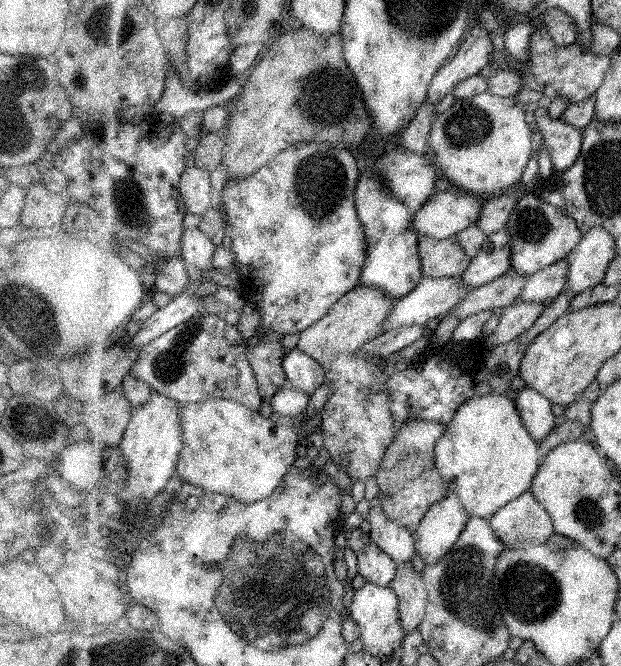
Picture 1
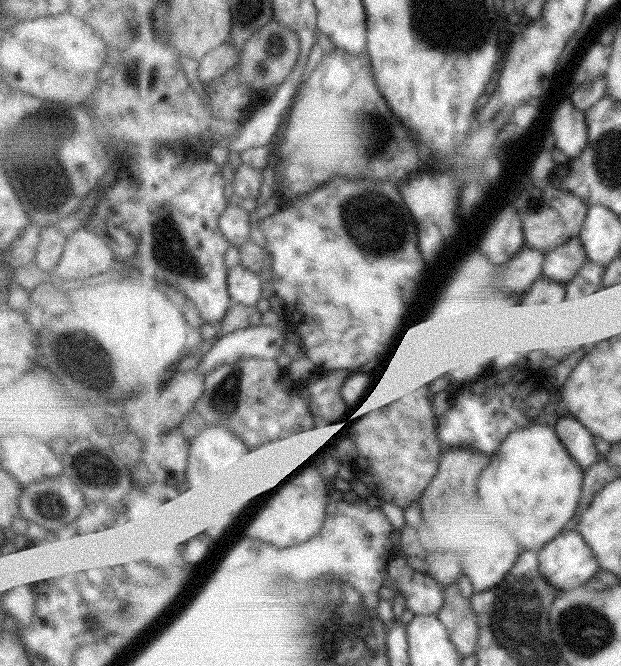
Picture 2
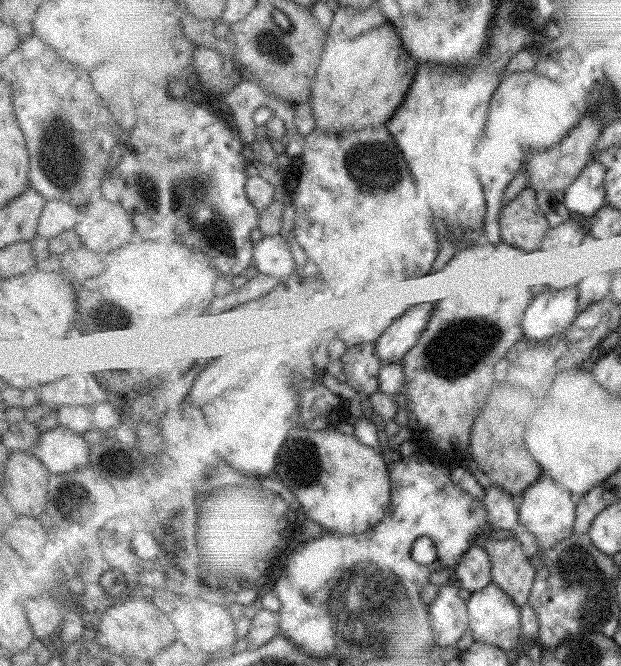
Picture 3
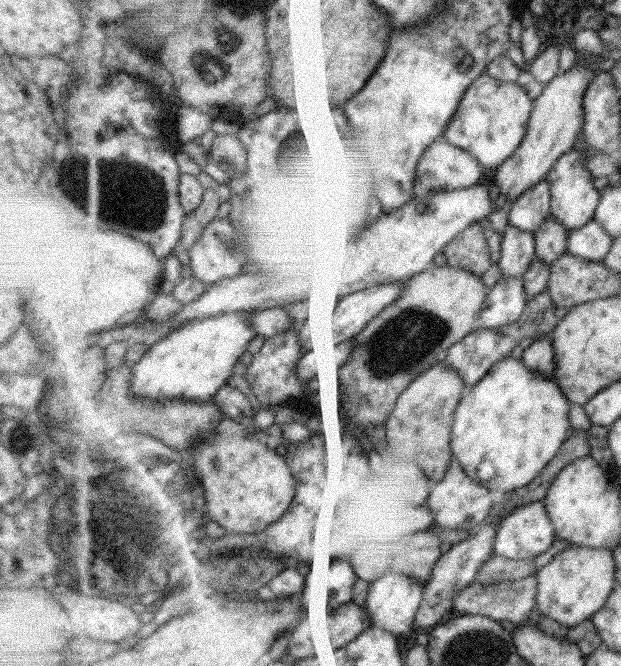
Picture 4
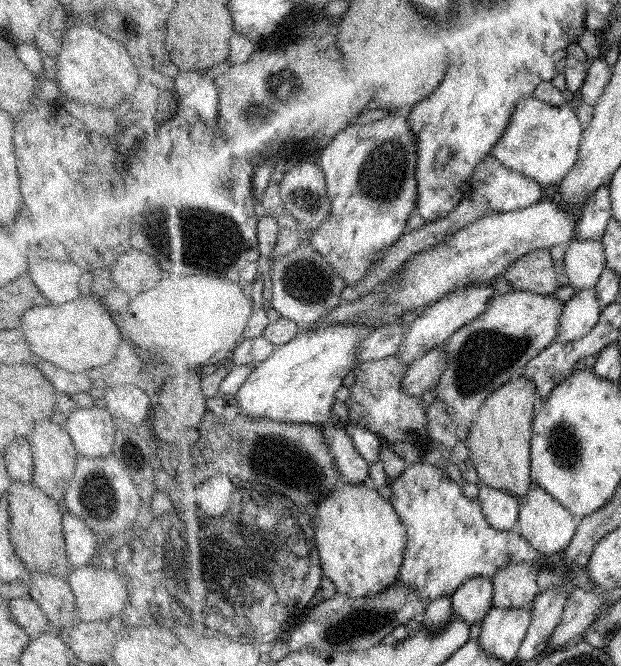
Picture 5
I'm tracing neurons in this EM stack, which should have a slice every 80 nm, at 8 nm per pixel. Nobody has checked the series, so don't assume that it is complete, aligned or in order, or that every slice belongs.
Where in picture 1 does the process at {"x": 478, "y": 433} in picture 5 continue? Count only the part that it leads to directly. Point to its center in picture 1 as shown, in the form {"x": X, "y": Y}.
{"x": 410, "y": 484}

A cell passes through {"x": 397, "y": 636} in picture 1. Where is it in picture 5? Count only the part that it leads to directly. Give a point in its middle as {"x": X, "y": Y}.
{"x": 503, "y": 633}

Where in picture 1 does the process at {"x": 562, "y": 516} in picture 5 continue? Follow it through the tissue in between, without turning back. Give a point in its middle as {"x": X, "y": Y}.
{"x": 437, "y": 533}

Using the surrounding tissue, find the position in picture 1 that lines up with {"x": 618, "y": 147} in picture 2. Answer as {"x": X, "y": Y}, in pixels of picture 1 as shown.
{"x": 613, "y": 156}

